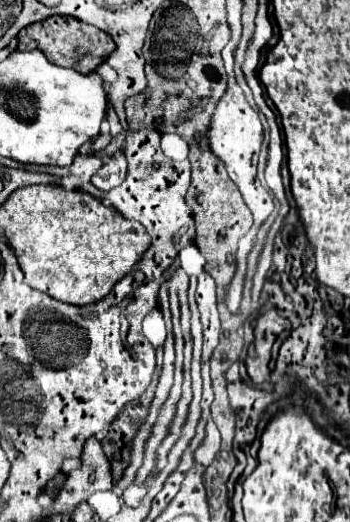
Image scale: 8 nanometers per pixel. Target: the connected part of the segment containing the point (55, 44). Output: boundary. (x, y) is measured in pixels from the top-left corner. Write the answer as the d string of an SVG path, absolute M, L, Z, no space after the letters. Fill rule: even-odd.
M54 16L54 18L48 18L44 22L34 22L32 26L24 26L24 30L20 30L20 34L18 34L18 42L20 42L18 50L40 48L50 62L64 66L64 68L74 68L80 74L94 72L104 62L104 54L108 58L108 54L116 48L110 34L106 34L104 30L100 30L92 24L86 24L78 18L72 18L72 16ZM78 46L86 46L88 54L78 56L74 52L74 48L78 48Z

